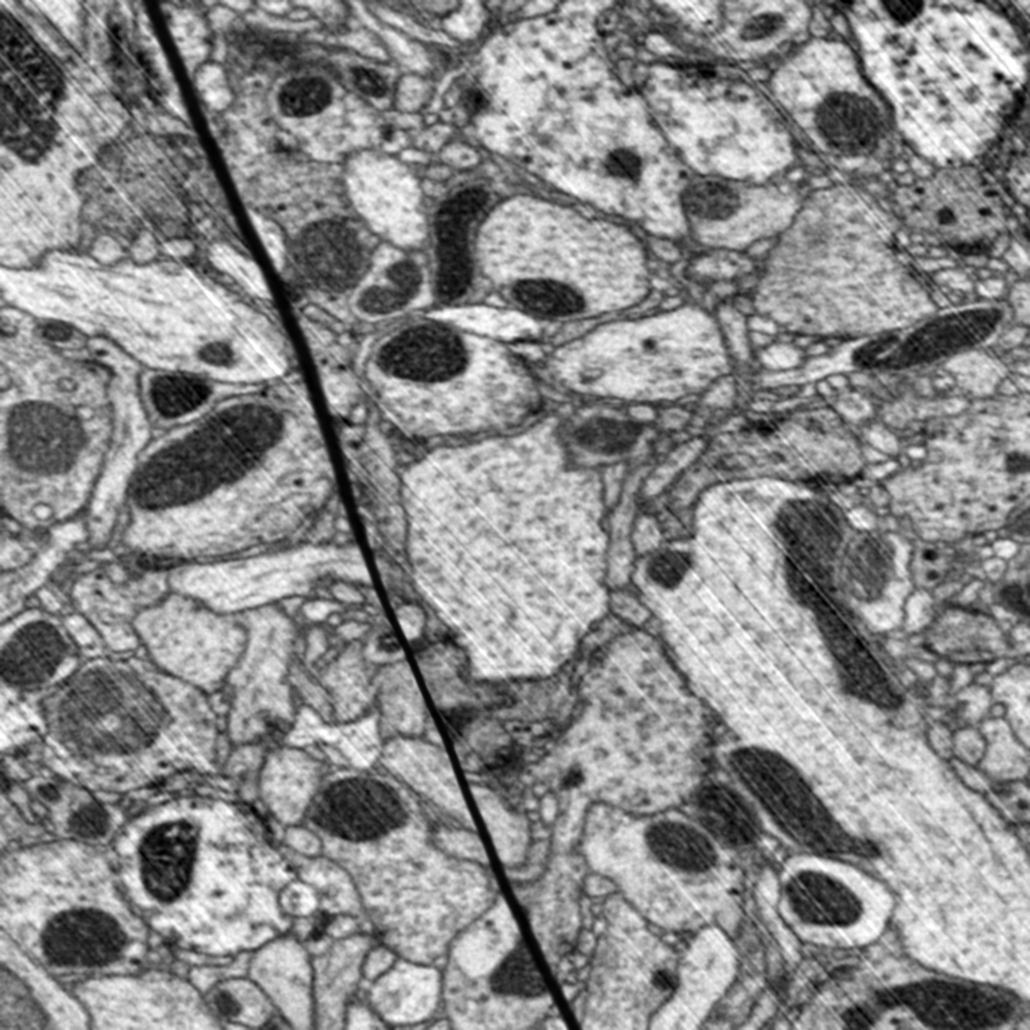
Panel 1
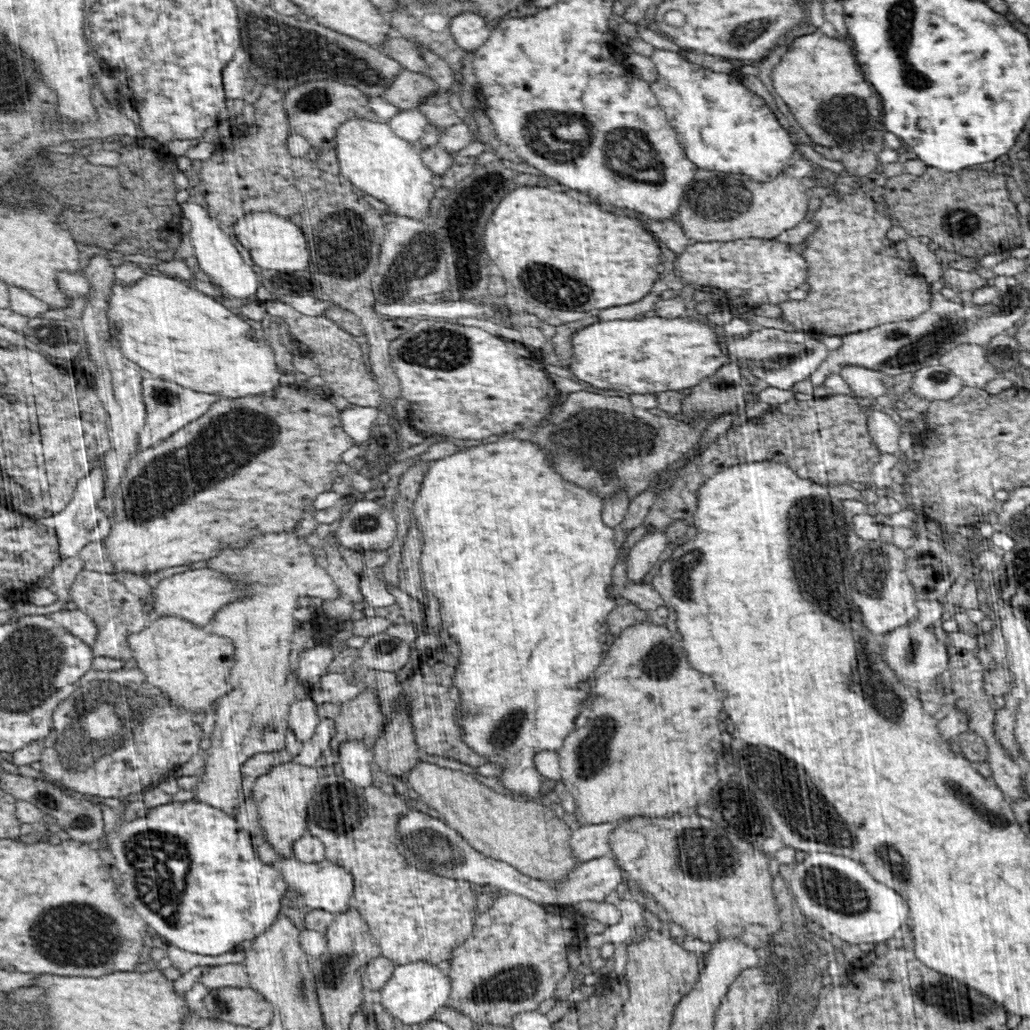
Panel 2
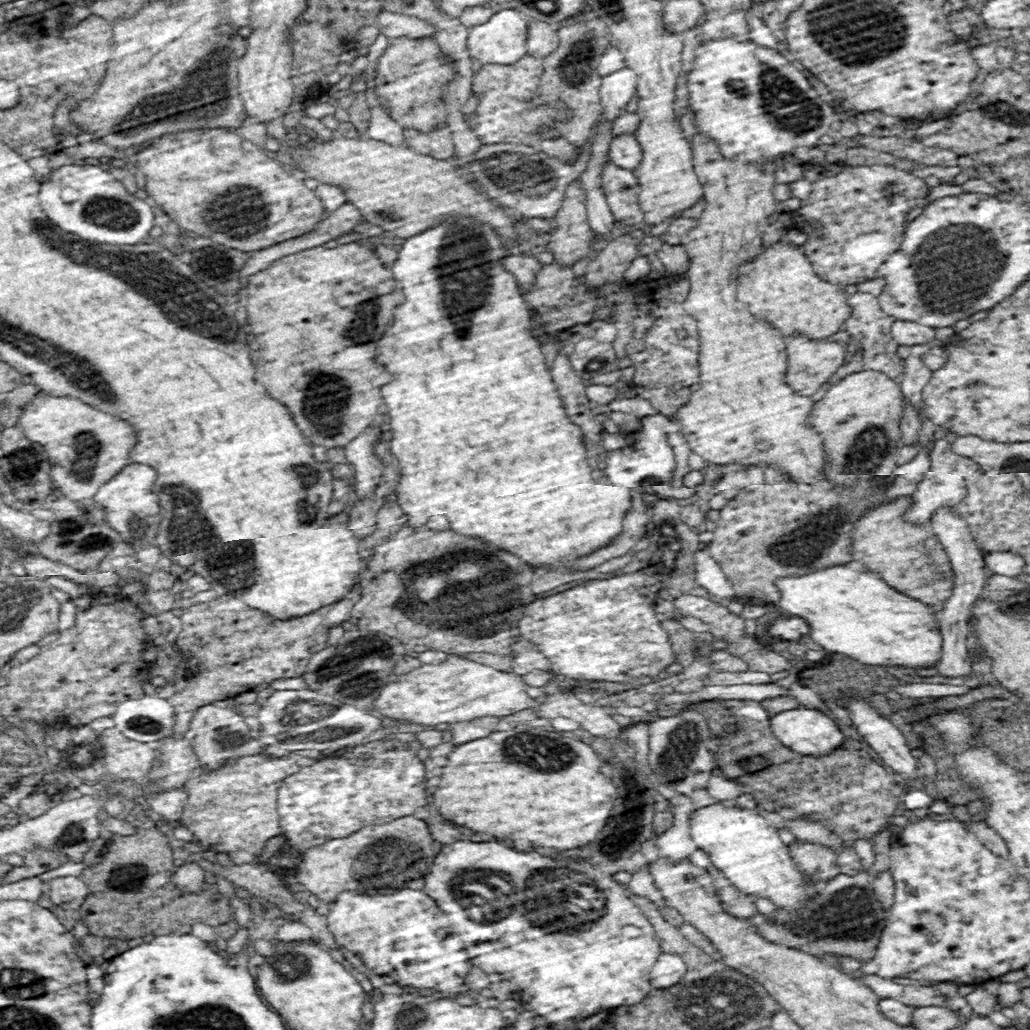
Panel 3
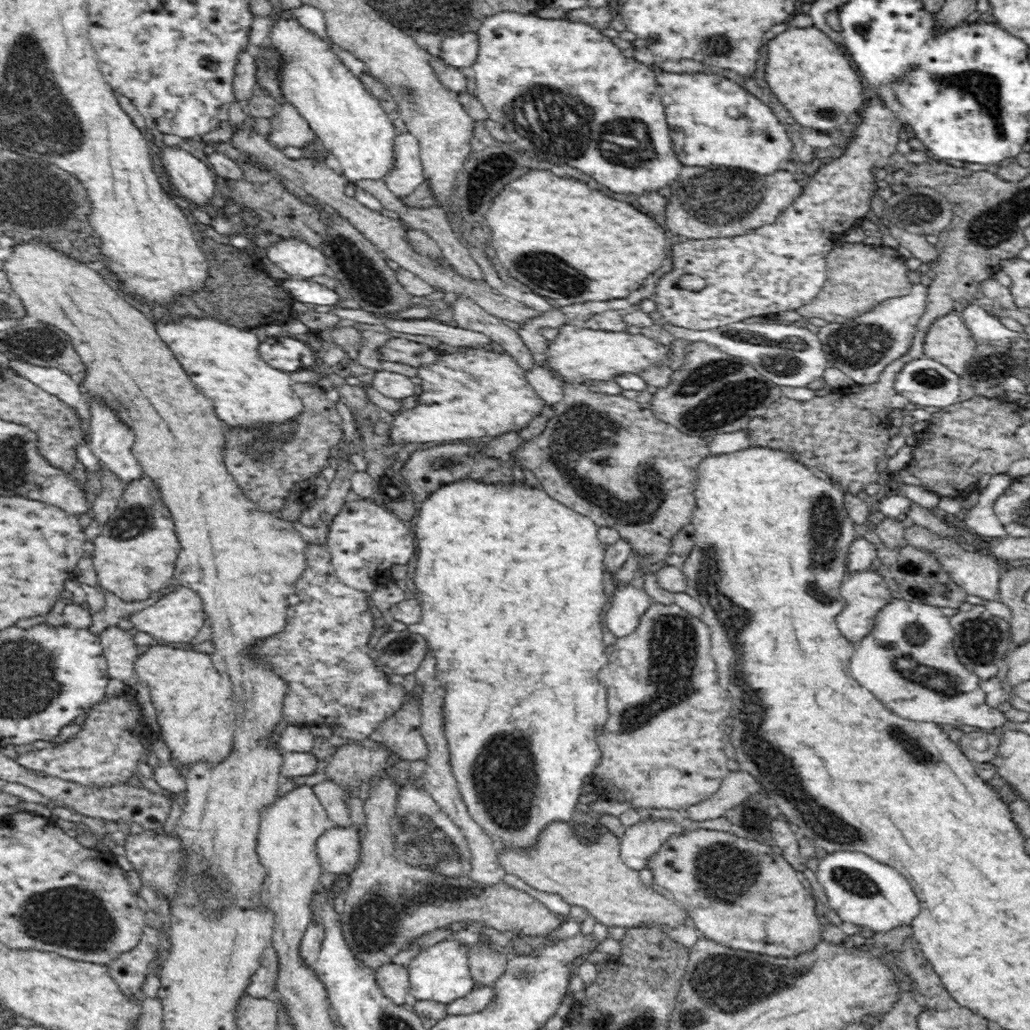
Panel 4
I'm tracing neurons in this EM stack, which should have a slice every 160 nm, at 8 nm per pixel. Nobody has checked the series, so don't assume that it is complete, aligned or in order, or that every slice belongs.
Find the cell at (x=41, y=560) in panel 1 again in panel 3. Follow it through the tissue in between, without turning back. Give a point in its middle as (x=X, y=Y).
(x=943, y=484)

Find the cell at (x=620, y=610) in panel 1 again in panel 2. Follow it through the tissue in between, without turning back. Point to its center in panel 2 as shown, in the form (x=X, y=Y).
(x=647, y=598)

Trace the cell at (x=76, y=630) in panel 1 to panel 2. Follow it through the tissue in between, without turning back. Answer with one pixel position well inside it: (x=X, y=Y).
(x=80, y=625)

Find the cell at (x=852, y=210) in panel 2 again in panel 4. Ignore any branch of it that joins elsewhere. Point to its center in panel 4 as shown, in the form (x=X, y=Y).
(x=860, y=277)

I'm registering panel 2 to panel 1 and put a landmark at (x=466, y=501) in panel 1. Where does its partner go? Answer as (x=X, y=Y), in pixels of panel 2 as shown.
(x=478, y=496)

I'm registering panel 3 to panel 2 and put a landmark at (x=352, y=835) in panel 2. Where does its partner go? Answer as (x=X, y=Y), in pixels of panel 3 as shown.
(x=600, y=172)

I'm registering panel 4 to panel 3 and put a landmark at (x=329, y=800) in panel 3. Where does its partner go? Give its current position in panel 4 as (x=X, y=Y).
(x=767, y=271)

